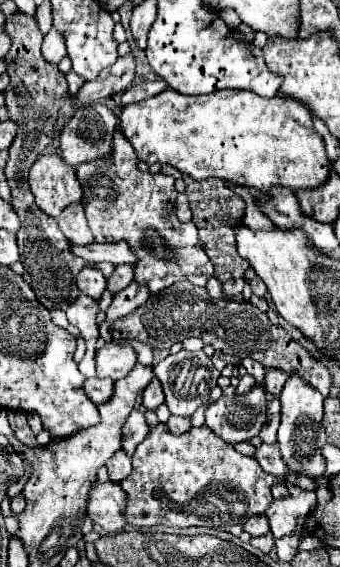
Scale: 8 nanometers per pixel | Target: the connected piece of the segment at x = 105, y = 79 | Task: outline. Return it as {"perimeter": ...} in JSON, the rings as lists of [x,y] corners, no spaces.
{"perimeter":[[[130,52],[126,56],[120,56],[112,66],[102,70],[102,74],[96,80],[84,82],[84,86],[78,92],[78,104],[86,106],[100,98],[108,98],[112,94],[128,90],[136,74],[134,70],[136,70],[134,54]]]}

